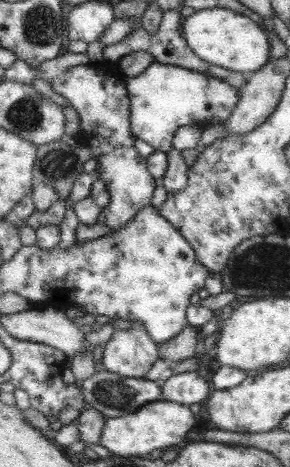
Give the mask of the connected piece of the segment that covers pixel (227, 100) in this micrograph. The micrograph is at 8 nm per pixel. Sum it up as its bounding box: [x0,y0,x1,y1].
[126,61,239,153]

